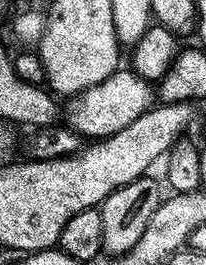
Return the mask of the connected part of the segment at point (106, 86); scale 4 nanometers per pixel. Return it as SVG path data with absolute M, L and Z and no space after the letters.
M119 69L110 74L102 83L84 89L75 94L66 107L66 121L71 129L86 139L103 139L122 131L134 123L155 102L156 93L153 84L142 78L132 69Z

